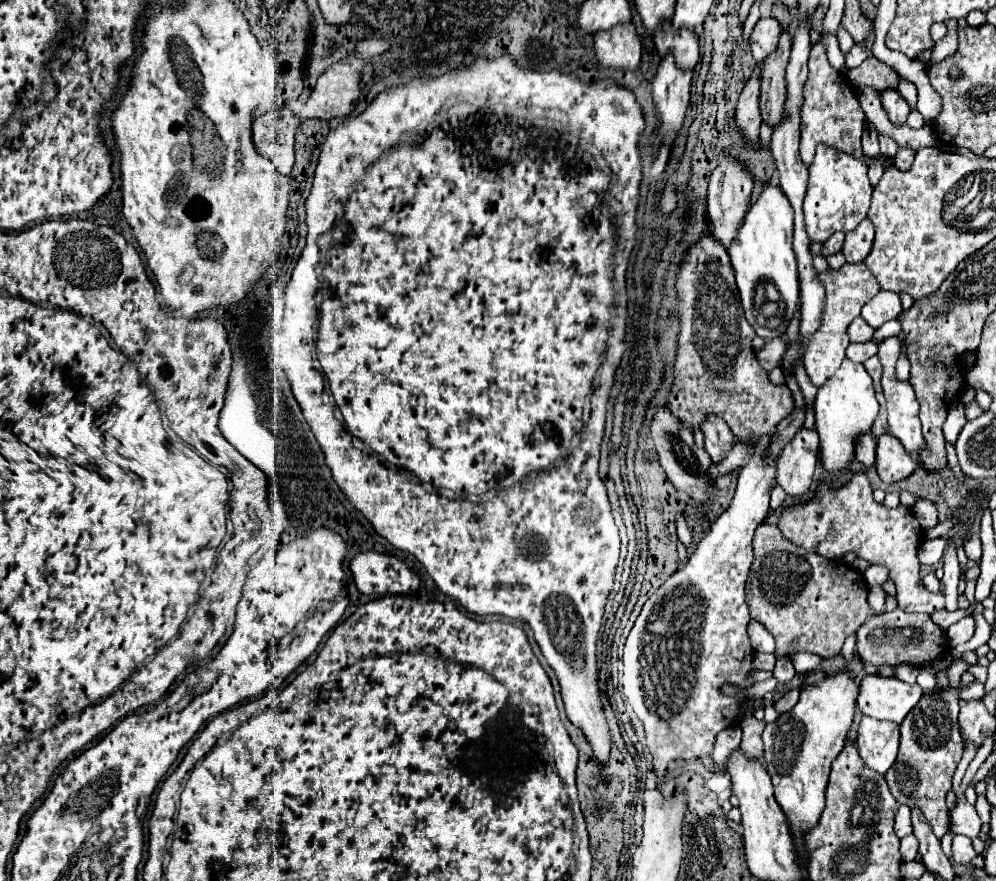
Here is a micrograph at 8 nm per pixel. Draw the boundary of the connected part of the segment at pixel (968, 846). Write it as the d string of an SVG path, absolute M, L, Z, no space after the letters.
M954 835L954 839L952 839L952 857L954 857L956 863L962 863L962 865L968 865L976 857L972 841L966 835Z

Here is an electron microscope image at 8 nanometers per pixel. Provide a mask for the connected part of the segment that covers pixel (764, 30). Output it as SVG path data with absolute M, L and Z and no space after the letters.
M762 17L756 23L756 27L754 27L752 35L750 35L750 49L752 49L752 55L754 55L756 61L762 61L772 51L776 51L780 33L782 33L782 27L774 17L768 17L768 19Z

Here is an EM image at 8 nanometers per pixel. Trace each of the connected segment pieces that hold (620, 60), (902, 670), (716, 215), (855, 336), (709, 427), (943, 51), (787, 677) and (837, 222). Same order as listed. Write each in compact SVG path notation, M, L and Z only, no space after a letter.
M620 23L594 35L596 59L600 65L636 69L640 65L642 45L632 23Z
M898 665L898 667L894 669L894 675L892 675L892 677L898 677L900 681L906 681L906 683L916 683L916 675L918 675L918 669L916 669L916 667Z
M726 157L720 161L720 165L710 175L710 187L708 187L708 217L712 223L712 235L716 241L724 245L728 251L734 237L738 235L738 229L744 221L744 215L750 207L750 195L752 195L752 177L748 171L734 159Z
M862 317L854 319L848 327L848 337L852 343L864 343L864 341L870 341L874 335L874 329L870 329Z
M708 417L704 427L702 427L702 433L706 437L704 449L712 457L712 463L716 463L716 465L722 463L726 459L726 455L732 451L734 443L736 443L732 431L728 431L728 427L726 427L726 423L722 419Z
M950 19L946 23L946 27L948 27L948 33L944 39L936 41L936 45L932 49L932 57L924 63L924 71L928 71L932 65L940 63L942 59L946 59L948 55L952 55L956 51L956 47L958 47L958 23L954 19Z
M777 657L773 676L779 683L787 684L796 675L796 671L789 657Z
M816 147L816 157L810 167L810 179L808 179L808 191L804 197L804 219L806 219L806 231L812 241L826 241L834 231L854 231L860 221L866 217L868 207L872 199L872 185L868 181L868 167L860 159L852 159L850 155L844 155L842 151L832 151L830 147Z

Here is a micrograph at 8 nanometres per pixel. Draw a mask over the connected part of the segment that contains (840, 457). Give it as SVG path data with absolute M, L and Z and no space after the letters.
M844 359L842 367L818 389L814 401L814 429L820 437L822 467L832 475L832 479L850 469L850 463L854 459L854 445L864 433L872 431L872 423L878 417L878 409L880 407L874 395L872 377L866 373L864 365L852 363L848 359Z

